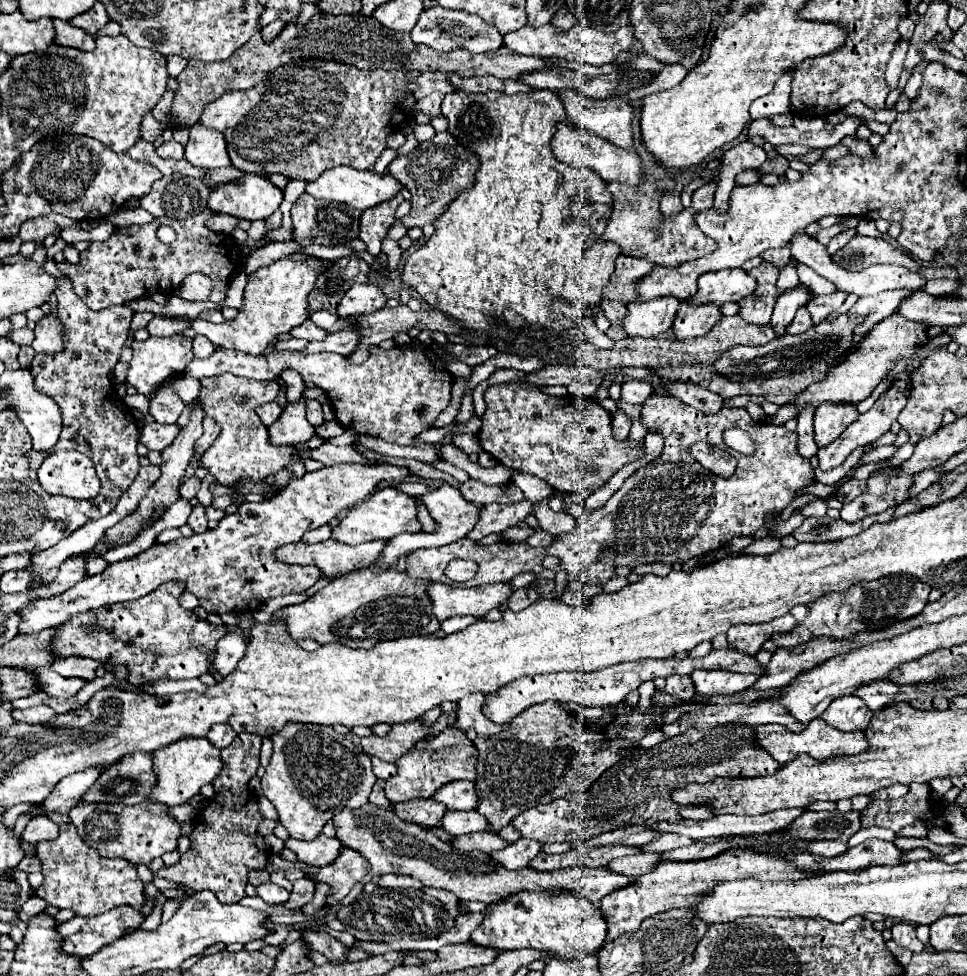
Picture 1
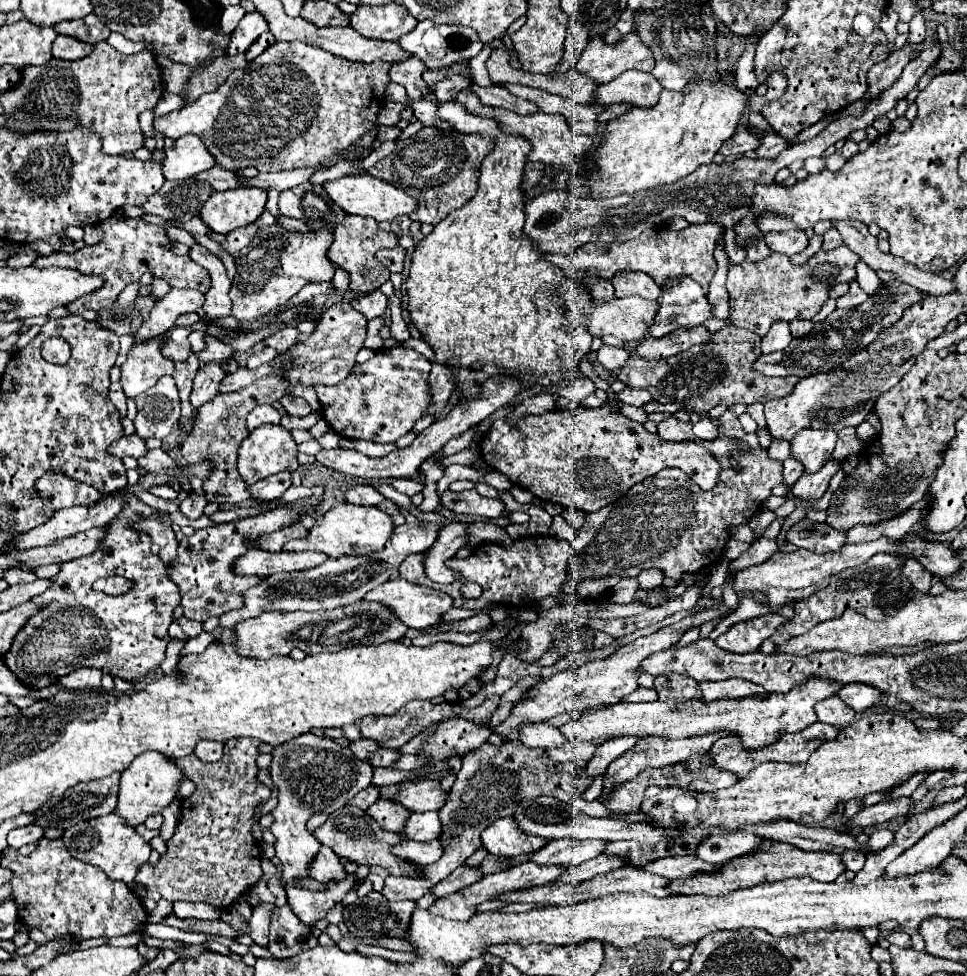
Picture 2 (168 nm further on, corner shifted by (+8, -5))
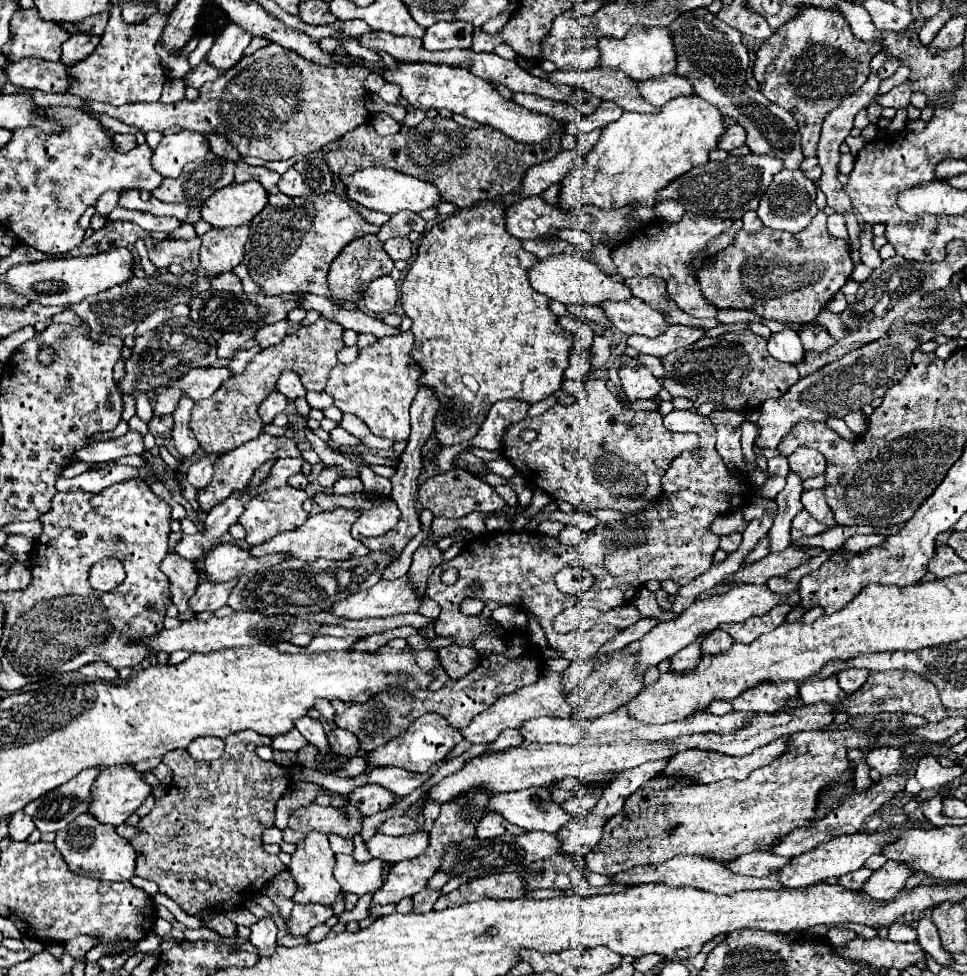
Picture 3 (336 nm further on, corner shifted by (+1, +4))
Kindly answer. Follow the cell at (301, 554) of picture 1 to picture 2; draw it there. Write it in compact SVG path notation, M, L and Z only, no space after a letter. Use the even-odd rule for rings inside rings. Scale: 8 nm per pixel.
M248 549L248 553L244 553L240 561L236 561L234 569L236 573L244 573L244 575L268 577L282 571L302 571L302 569L318 567L326 559L328 557L324 557L324 553L316 553L316 551L270 553L270 551L260 551L260 549Z

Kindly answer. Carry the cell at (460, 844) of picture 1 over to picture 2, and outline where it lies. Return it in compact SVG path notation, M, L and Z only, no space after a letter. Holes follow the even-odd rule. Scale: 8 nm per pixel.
M402 841L400 845L392 847L392 855L400 857L402 861L408 861L410 865L428 865L432 861L438 861L442 853L444 851L440 841L428 841L428 843Z

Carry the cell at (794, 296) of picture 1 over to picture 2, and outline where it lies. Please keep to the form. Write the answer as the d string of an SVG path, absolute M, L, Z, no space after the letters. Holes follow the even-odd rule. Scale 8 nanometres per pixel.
M776 321L768 335L762 339L762 353L774 353L774 351L784 351L792 341L792 335L790 335L790 327L788 323L782 323L782 321Z

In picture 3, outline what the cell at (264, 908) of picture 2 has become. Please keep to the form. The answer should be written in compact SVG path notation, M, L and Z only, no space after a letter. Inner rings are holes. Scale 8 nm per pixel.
M261 918L257 924L251 926L249 940L259 948L259 956L271 956L277 948L275 936L277 936L277 924L271 918Z

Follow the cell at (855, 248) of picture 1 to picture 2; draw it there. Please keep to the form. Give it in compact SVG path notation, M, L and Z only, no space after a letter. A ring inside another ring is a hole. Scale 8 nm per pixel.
M846 245L832 251L818 251L804 265L792 265L788 257L780 253L770 253L762 261L742 261L738 265L728 263L726 289L730 295L730 321L736 327L744 327L764 337L772 323L794 319L812 319L828 299L828 291L836 283L850 283L856 279L858 255Z

